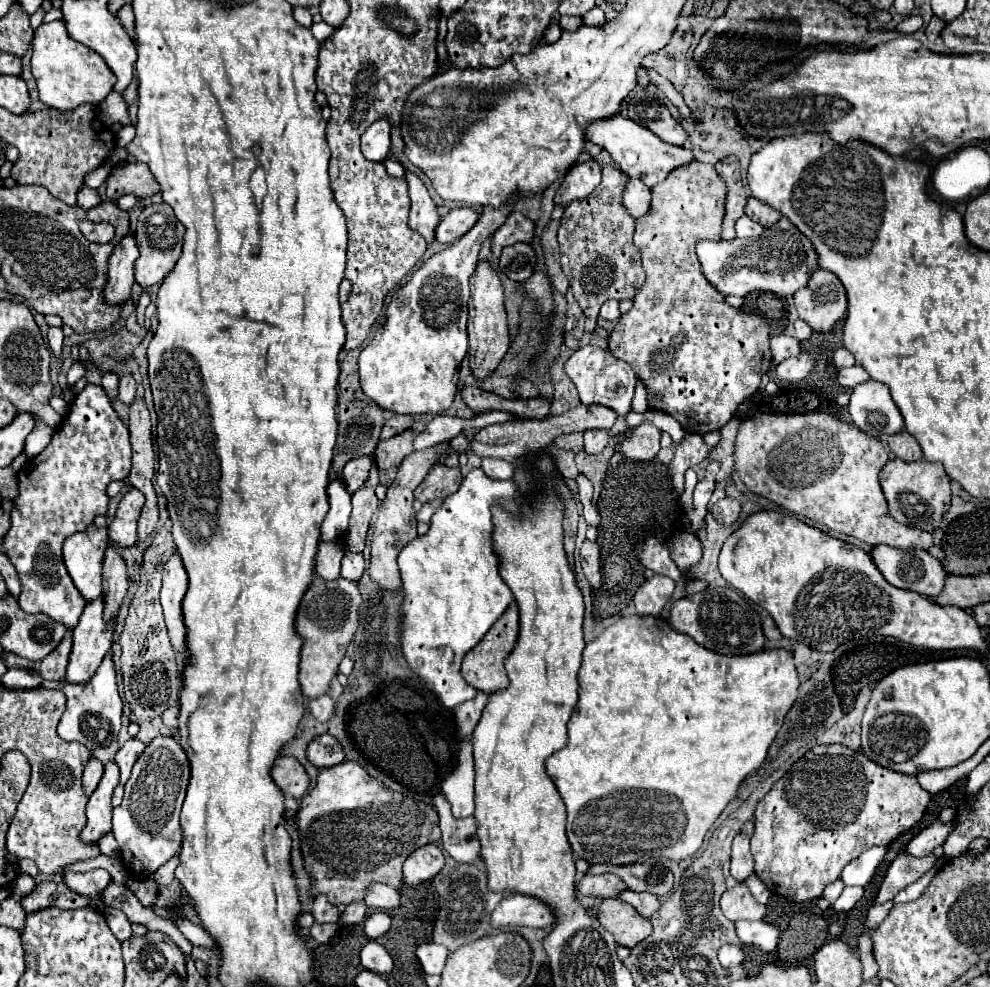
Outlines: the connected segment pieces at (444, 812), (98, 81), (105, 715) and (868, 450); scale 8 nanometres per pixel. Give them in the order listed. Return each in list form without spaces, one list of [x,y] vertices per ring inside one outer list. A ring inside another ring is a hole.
[[[442,792],[432,796],[432,806],[438,812],[438,826],[442,830],[442,848],[458,862],[480,860],[480,842],[476,838],[474,818],[470,816],[464,820],[456,820]]]
[[[62,20],[40,24],[40,28],[34,32],[32,48],[32,74],[38,82],[40,100],[50,108],[66,112],[78,108],[80,104],[100,104],[114,88],[116,76],[110,72],[102,56],[72,40]]]
[[[104,656],[102,664],[94,672],[92,680],[88,684],[66,684],[66,712],[62,714],[62,720],[58,724],[58,734],[64,740],[76,740],[84,744],[88,750],[110,746],[112,738],[118,736],[120,724],[122,724],[122,700],[116,686],[116,668],[112,662],[112,656]]]
[[[758,412],[740,424],[734,458],[734,470],[750,492],[776,502],[792,514],[812,518],[834,532],[854,536],[868,544],[924,550],[932,546],[928,532],[898,524],[888,512],[878,472],[890,456],[880,440],[862,434],[840,416],[826,412]]]

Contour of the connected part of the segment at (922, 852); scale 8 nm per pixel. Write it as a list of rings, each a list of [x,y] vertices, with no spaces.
[[[940,822],[930,824],[928,828],[924,828],[924,830],[906,846],[906,854],[914,856],[914,858],[928,856],[936,846],[944,844],[944,838],[952,832],[952,828],[954,828],[952,822],[948,822],[948,824],[940,824]]]

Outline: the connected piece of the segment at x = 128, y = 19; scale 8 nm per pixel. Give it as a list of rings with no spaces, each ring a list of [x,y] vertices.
[[[130,4],[122,6],[122,8],[116,12],[116,16],[118,16],[120,24],[124,24],[128,36],[132,36],[132,40],[136,42],[136,36],[134,36],[134,12],[132,12],[132,6],[130,6]]]

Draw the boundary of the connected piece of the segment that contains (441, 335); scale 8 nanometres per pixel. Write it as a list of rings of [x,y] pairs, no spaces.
[[[512,200],[508,208],[484,208],[478,222],[458,242],[428,258],[412,274],[412,278],[392,294],[384,326],[374,334],[372,342],[360,352],[358,358],[360,386],[364,394],[382,410],[390,410],[396,414],[440,414],[452,404],[454,394],[458,390],[456,388],[458,368],[468,350],[468,336],[466,336],[466,316],[468,316],[468,298],[470,298],[468,280],[476,268],[482,242],[504,224],[514,202],[516,200]]]

